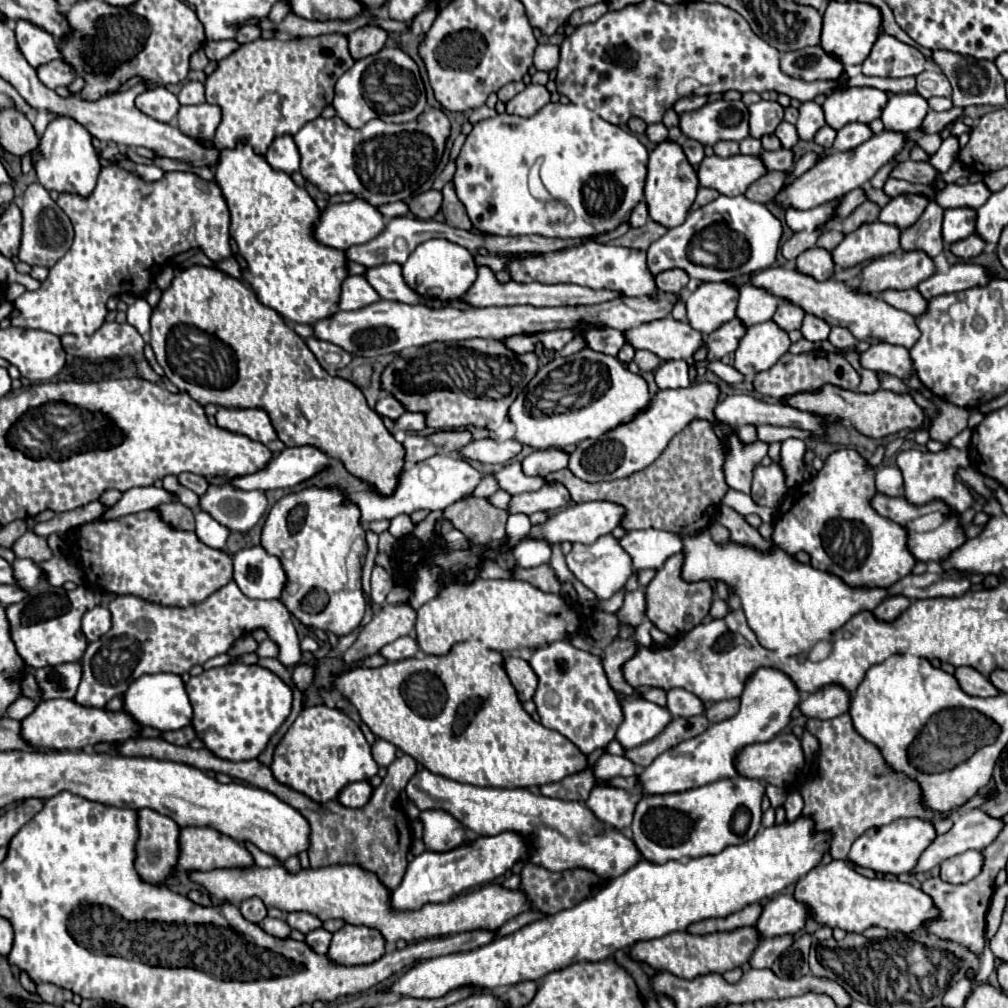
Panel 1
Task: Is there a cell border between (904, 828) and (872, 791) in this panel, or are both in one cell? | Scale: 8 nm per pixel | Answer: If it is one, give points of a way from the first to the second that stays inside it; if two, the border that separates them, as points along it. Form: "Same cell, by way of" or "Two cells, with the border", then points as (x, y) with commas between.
Two cells, with the border (850, 849), (851, 845), (871, 827), (888, 825), (902, 818), (916, 818), (916, 820), (928, 821), (928, 824), (933, 824)

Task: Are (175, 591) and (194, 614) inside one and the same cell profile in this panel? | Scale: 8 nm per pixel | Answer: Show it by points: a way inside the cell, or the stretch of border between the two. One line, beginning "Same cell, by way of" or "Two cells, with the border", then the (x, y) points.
Two cells, with the border (150, 601), (160, 602), (163, 605), (168, 606), (189, 606), (192, 605), (192, 602), (203, 601), (204, 598), (208, 597), (208, 594), (213, 593)

